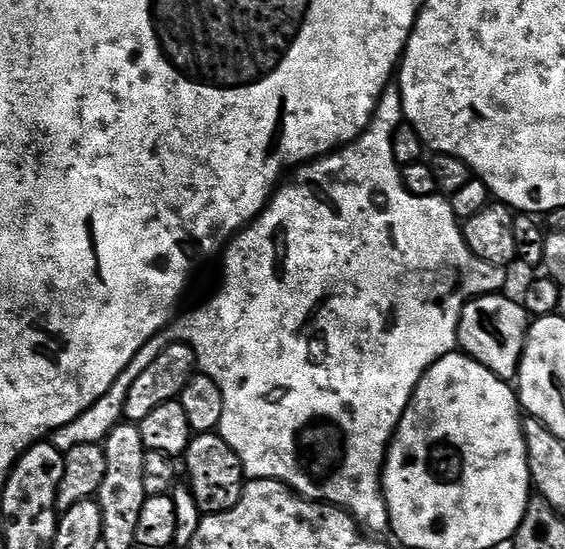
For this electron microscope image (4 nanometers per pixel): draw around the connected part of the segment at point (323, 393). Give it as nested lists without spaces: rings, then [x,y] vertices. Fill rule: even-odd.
[[[391,85],[380,97],[374,110],[372,121],[367,125],[366,132],[346,147],[339,147],[333,155],[323,155],[321,159],[313,160],[295,170],[289,176],[290,184],[279,186],[270,196],[270,202],[262,210],[262,214],[239,231],[225,248],[222,259],[222,284],[214,291],[214,296],[207,303],[199,305],[195,311],[190,311],[178,324],[175,322],[174,335],[170,329],[163,329],[128,361],[128,369],[116,377],[112,389],[96,401],[76,421],[64,425],[59,431],[53,432],[54,448],[60,452],[76,449],[76,445],[101,444],[107,433],[115,425],[123,422],[124,405],[128,397],[128,389],[132,389],[132,381],[160,357],[160,353],[168,344],[175,342],[187,343],[194,351],[194,362],[201,374],[212,377],[222,394],[222,416],[217,434],[240,457],[242,471],[247,480],[275,479],[286,487],[316,503],[329,503],[332,507],[341,507],[349,511],[367,532],[384,533],[390,531],[390,514],[386,508],[386,498],[382,495],[382,466],[386,464],[386,451],[394,439],[394,430],[410,406],[410,399],[422,374],[440,357],[451,354],[458,347],[458,317],[462,306],[470,302],[476,295],[493,295],[501,292],[506,283],[507,272],[500,267],[480,261],[468,249],[462,236],[460,221],[452,213],[449,198],[441,194],[428,197],[416,197],[408,193],[402,184],[402,168],[398,166],[392,153],[392,137],[398,127],[403,126],[402,95],[397,86]]]

